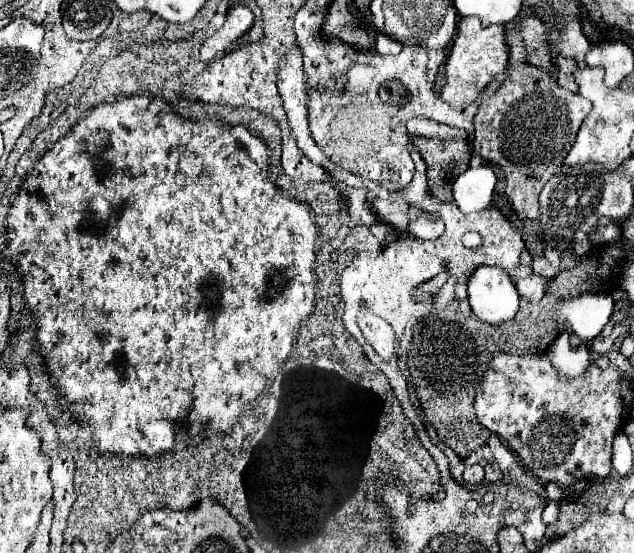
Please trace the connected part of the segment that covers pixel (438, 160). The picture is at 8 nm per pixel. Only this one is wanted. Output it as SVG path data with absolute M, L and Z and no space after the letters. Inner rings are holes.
M414 136L412 142L428 166L428 188L432 196L442 200L444 194L452 194L452 184L456 182L458 174L468 168L470 162L468 142L464 138L438 140L422 136Z

